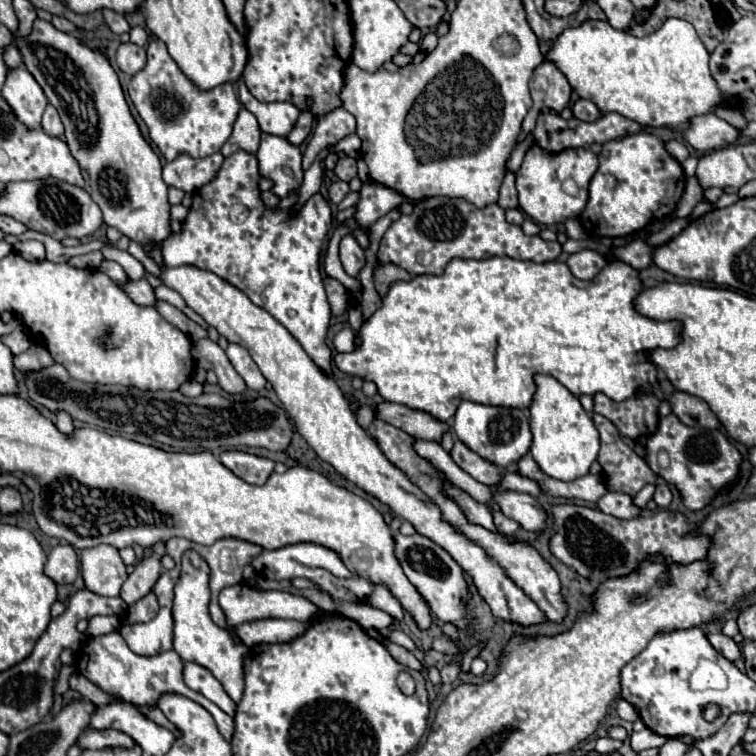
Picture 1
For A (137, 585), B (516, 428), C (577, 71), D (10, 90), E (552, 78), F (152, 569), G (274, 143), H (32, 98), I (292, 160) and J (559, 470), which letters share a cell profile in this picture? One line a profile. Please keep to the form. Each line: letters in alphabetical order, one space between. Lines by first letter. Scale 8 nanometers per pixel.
A F
B
C
D H
E
G I
J

